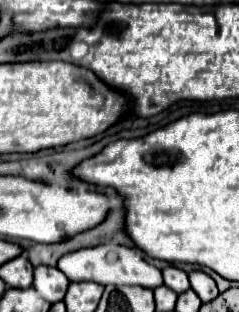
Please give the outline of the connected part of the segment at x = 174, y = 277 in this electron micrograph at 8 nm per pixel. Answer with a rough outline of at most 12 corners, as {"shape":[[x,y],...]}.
{"shape":[[177,266],[163,268],[163,280],[177,294],[189,290],[187,272]]}

